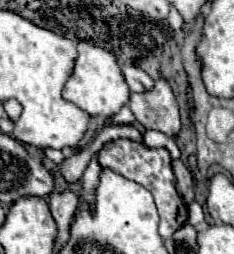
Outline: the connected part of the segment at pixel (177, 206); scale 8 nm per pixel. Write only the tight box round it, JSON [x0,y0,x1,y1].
[98,138,188,238]

